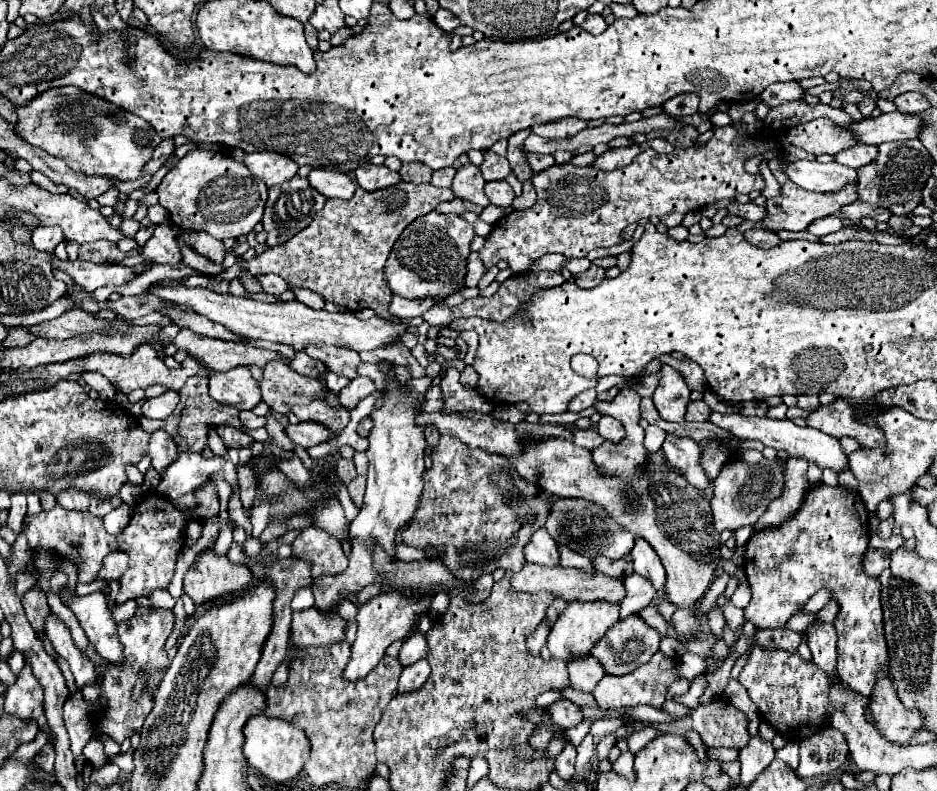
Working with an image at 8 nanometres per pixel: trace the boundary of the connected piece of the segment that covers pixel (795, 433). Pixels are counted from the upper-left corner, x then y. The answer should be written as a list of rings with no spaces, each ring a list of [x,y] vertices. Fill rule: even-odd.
[[[712,412],[708,422],[712,422],[718,428],[724,428],[726,432],[732,434],[732,438],[760,440],[764,446],[772,446],[774,450],[786,450],[790,456],[802,456],[806,460],[814,460],[820,468],[830,468],[834,472],[840,472],[840,470],[848,468],[848,458],[844,456],[838,438],[828,436],[828,434],[824,434],[820,430],[814,430],[814,428],[808,428],[808,426],[800,428],[788,418],[786,420],[772,420],[768,416],[766,418],[752,418],[752,416],[744,416],[740,412],[732,412],[732,414]]]

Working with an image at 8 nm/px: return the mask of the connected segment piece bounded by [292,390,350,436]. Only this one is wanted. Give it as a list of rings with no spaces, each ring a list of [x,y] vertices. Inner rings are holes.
[[[328,390],[328,398],[316,398],[316,402],[296,408],[292,412],[298,416],[300,422],[312,420],[312,422],[320,422],[328,426],[332,436],[338,436],[350,420],[350,412],[342,408],[342,404],[338,402],[338,394],[334,394],[332,390]]]

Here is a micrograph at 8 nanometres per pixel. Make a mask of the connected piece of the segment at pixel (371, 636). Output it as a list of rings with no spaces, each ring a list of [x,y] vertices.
[[[386,592],[386,594],[378,594],[376,598],[360,604],[358,612],[356,612],[356,622],[358,622],[358,632],[356,632],[356,642],[352,644],[352,656],[350,662],[344,668],[344,678],[354,682],[364,678],[384,656],[384,650],[394,642],[394,640],[402,640],[408,636],[408,632],[412,630],[412,626],[418,622],[418,616],[430,610],[430,594],[426,592],[424,598],[418,602],[414,602],[412,596],[404,596],[398,592]]]

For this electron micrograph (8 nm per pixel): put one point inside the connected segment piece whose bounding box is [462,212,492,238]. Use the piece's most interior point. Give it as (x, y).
(482, 229)

